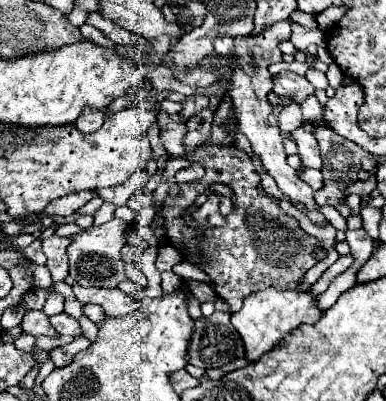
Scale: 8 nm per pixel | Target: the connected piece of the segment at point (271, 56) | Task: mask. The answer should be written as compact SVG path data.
M288 18L284 22L276 22L272 28L260 32L258 36L234 38L234 52L232 52L234 62L232 62L232 76L230 76L230 96L232 96L232 102L234 102L236 112L238 112L238 124L240 124L238 128L240 128L240 132L250 140L252 150L260 156L264 168L276 180L282 194L288 196L294 206L304 206L304 214L316 226L326 226L328 220L326 220L326 216L322 212L318 212L318 204L316 204L316 200L312 196L314 190L296 176L294 168L290 168L286 164L286 152L284 152L284 146L282 146L280 130L276 126L268 124L268 114L272 112L272 108L268 104L268 98L266 98L268 92L272 90L272 74L268 72L268 64L282 60L282 52L278 50L278 42L290 38L292 24L294 24L294 20Z

